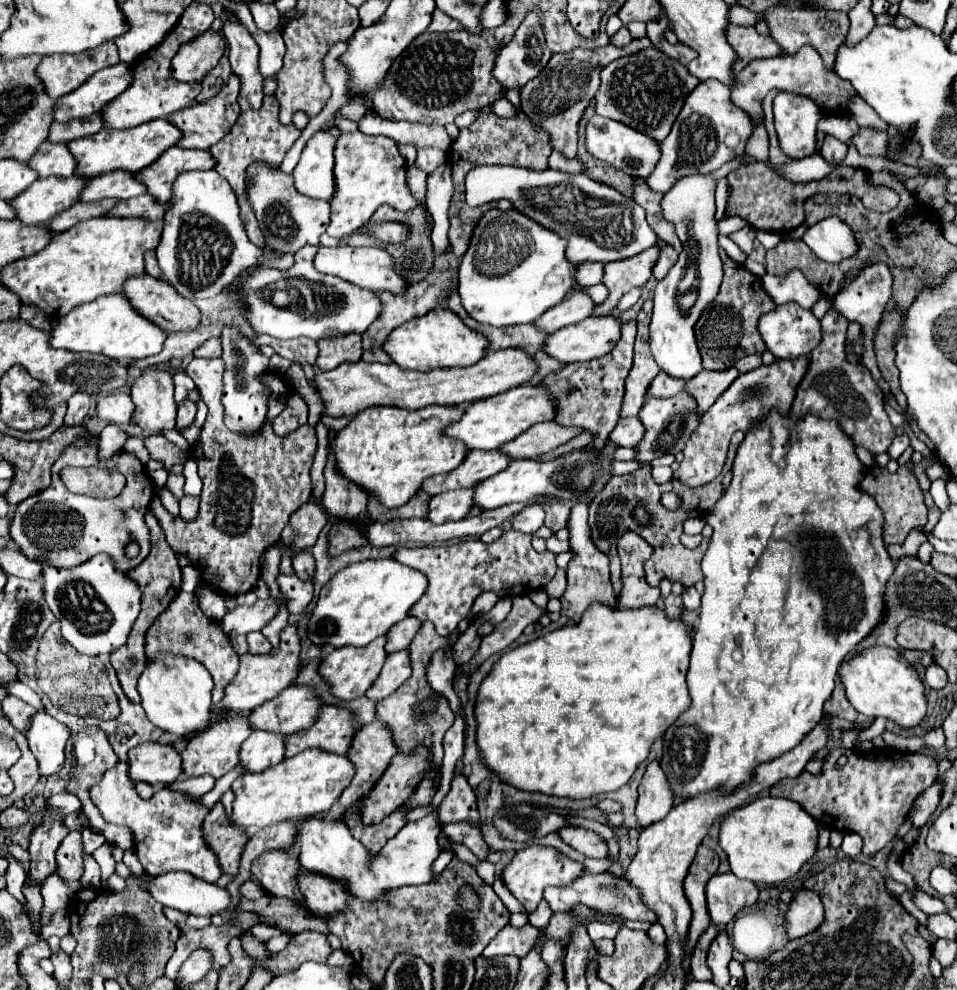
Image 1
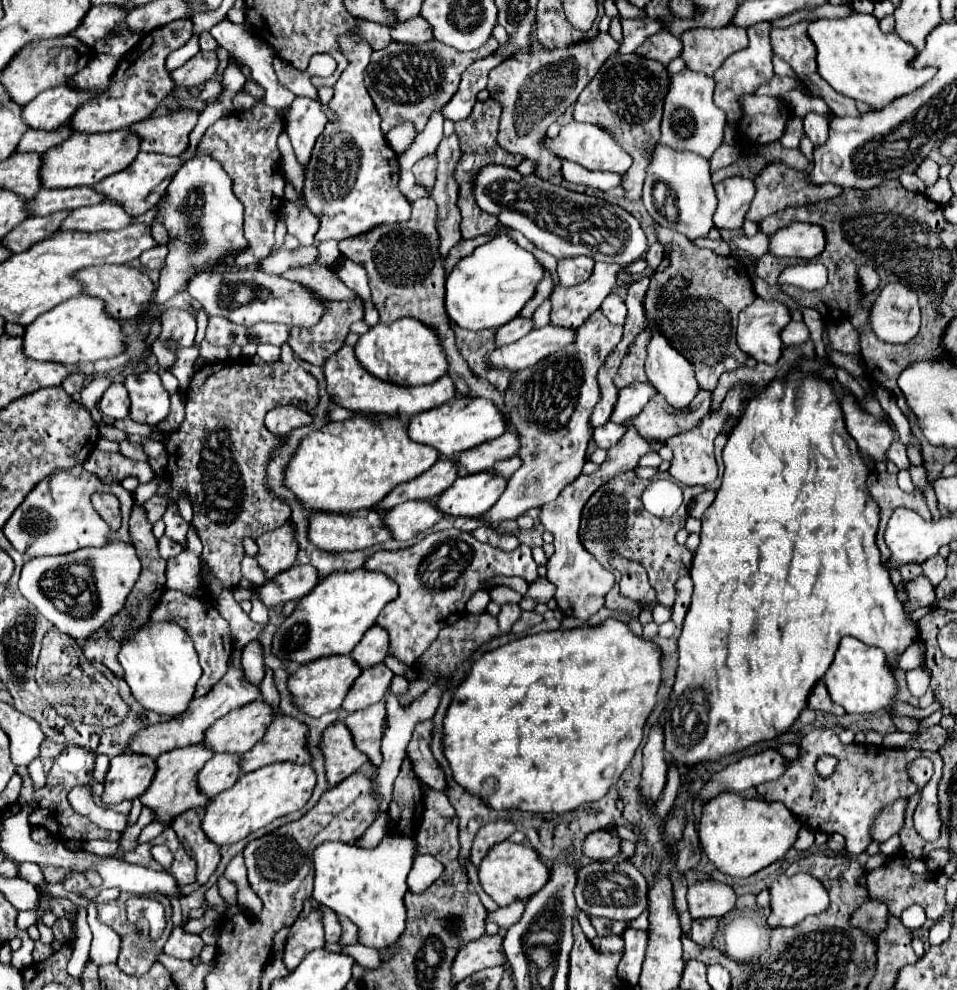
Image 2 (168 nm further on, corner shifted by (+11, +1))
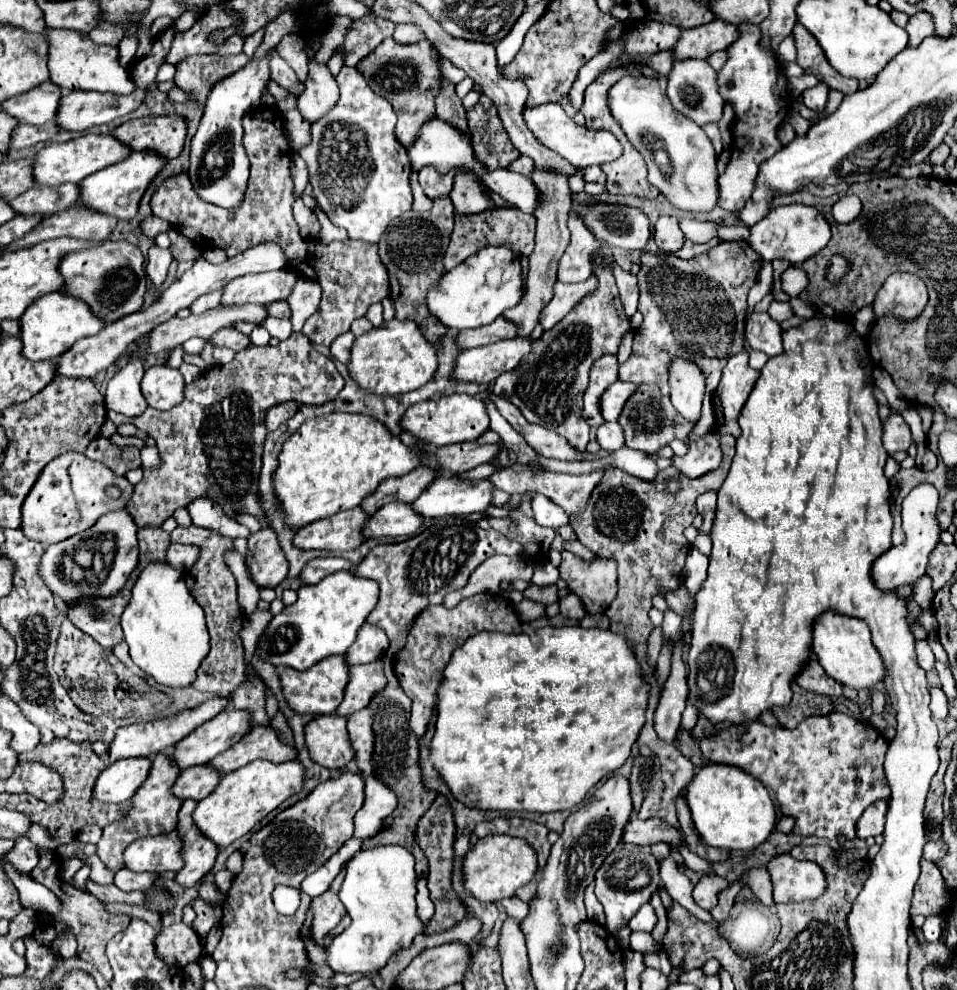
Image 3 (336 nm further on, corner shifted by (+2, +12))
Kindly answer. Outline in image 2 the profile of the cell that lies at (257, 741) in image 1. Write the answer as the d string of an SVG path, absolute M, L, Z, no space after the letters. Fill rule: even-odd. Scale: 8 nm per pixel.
M215 754L207 766L203 766L203 770L199 772L199 788L209 794L209 796L217 796L219 792L231 788L241 776L241 754ZM227 760L231 762L231 766L227 766Z

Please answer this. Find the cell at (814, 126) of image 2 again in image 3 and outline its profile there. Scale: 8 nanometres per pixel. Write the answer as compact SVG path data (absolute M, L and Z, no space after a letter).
M820 83L820 85L816 85L816 87L806 89L806 91L802 93L802 101L804 101L804 105L806 105L806 107L810 107L812 111L820 113L820 111L824 111L824 107L826 107L828 91L830 91L830 89L828 89L828 85Z

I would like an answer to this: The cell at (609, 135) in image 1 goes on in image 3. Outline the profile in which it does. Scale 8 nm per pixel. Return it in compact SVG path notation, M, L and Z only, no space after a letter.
M544 103L538 107L524 107L524 123L534 133L534 137L548 149L556 151L564 159L568 159L574 167L586 165L600 165L606 161L614 161L620 157L620 143L616 141L610 131L592 131L586 127L578 127L560 107L560 103Z

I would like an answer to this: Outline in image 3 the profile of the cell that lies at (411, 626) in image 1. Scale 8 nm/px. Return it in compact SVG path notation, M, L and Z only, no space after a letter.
M364 623L360 627L360 633L358 633L356 641L346 651L346 663L350 667L352 665L360 665L360 663L372 663L372 661L380 659L386 653L388 643L390 641L384 635L384 631Z

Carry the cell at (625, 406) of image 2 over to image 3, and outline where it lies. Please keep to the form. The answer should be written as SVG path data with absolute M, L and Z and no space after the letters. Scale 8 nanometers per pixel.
M616 381L612 383L600 397L600 413L604 417L604 421L618 421L620 411L628 399L628 395L632 395L632 391L636 391L634 383L624 383L624 381Z

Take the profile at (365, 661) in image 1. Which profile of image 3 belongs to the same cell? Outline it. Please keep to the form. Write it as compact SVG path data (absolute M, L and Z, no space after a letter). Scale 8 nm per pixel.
M342 655L322 659L320 663L316 663L316 667L310 667L308 671L288 671L288 667L282 667L278 675L282 685L282 695L288 707L296 713L310 713L310 715L334 713L344 697L344 687L348 683L348 667Z

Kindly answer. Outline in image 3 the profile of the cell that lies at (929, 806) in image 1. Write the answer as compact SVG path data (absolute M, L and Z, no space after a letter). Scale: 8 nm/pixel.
M886 801L872 803L872 807L868 807L868 811L864 811L864 815L858 819L856 837L868 839L868 837L880 835L884 831L884 815L886 815L886 811L888 811Z

